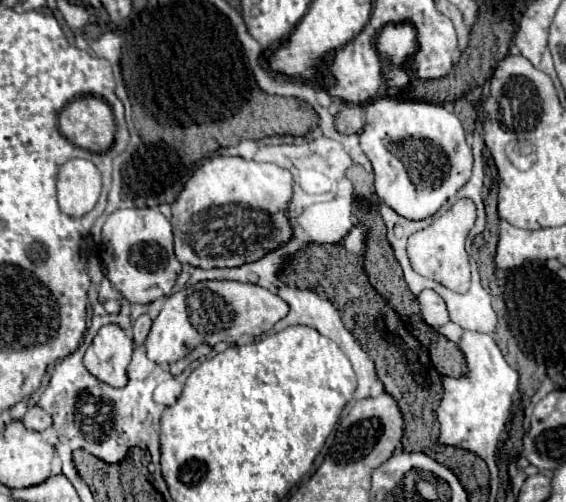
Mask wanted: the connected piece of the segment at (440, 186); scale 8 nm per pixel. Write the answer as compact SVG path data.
M390 23L384 25L378 31L376 37L376 49L380 59L386 63L384 67L384 95L378 99L372 99L366 103L366 125L360 135L360 145L370 159L374 167L374 177L376 177L376 195L396 209L402 217L408 219L426 219L434 215L446 199L450 199L472 175L472 149L466 143L464 127L460 119L454 115L450 105L438 105L430 101L420 101L420 99L402 99L400 93L410 85L410 73L408 73L408 63L418 51L418 39L416 39L416 29L412 25L402 23Z

